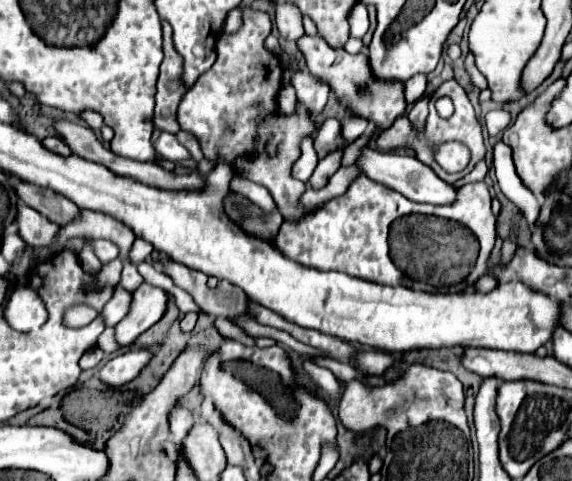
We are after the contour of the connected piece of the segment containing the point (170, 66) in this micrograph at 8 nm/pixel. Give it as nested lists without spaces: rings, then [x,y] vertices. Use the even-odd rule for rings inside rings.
[[[161,21],[163,25],[163,63],[161,63],[161,73],[159,73],[159,81],[157,81],[157,95],[155,95],[155,115],[153,115],[153,127],[159,131],[167,131],[167,133],[177,133],[179,125],[175,125],[175,109],[183,97],[183,93],[187,91],[183,87],[183,83],[179,81],[181,77],[181,63],[183,59],[175,53],[173,41],[171,41],[171,25],[167,21]]]

